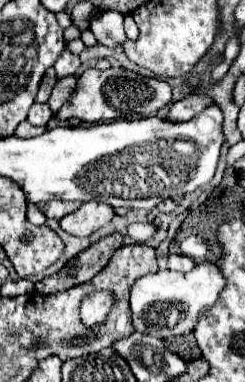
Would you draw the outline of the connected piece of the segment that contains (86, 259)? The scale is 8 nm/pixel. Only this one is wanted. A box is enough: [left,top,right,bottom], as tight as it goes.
[35,234,123,294]

